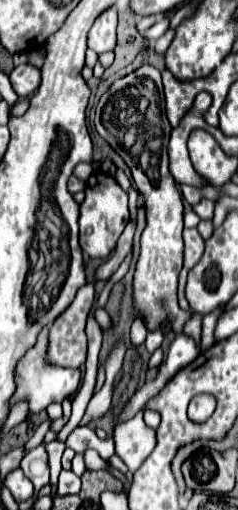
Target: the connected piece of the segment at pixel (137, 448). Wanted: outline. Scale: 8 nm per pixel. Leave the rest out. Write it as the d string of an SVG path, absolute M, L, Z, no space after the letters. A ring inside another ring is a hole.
M142 411L116 427L114 443L116 455L120 455L128 465L128 471L134 473L154 449L154 429L142 421Z

